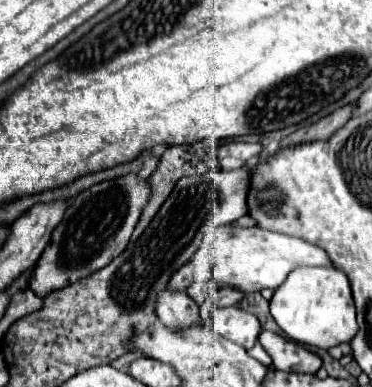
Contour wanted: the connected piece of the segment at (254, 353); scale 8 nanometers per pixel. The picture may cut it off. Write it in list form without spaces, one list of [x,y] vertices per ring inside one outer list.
[[[256,343],[250,351],[248,351],[248,355],[250,357],[254,357],[254,359],[258,359],[262,365],[266,365],[266,367],[272,367],[272,359],[270,359],[270,355],[260,347],[260,343]]]

